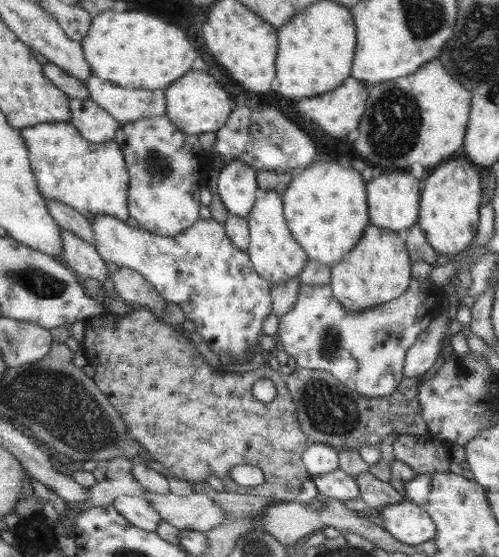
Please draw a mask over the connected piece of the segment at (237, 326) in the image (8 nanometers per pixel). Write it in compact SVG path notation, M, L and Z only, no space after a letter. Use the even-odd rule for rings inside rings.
M95 215L89 221L102 259L137 271L166 302L179 305L217 356L224 353L242 362L248 350L259 344L262 324L273 313L271 284L254 271L247 252L233 245L224 224L200 217L184 232L164 237L108 215Z

